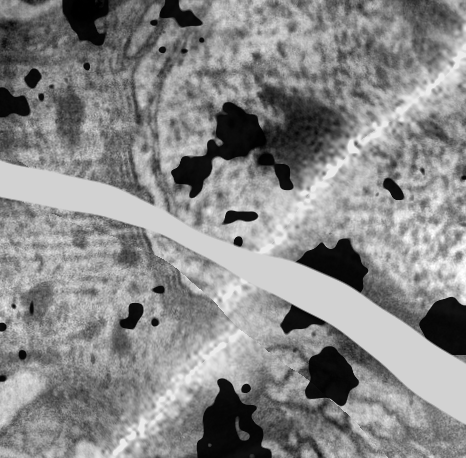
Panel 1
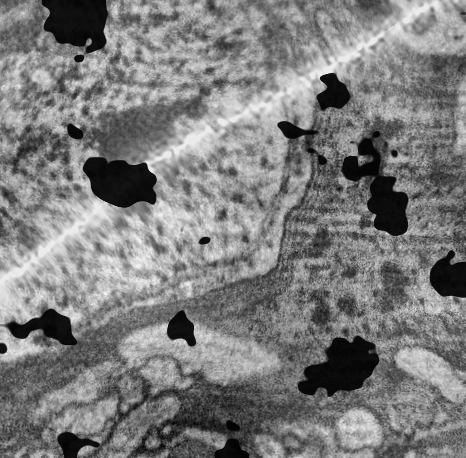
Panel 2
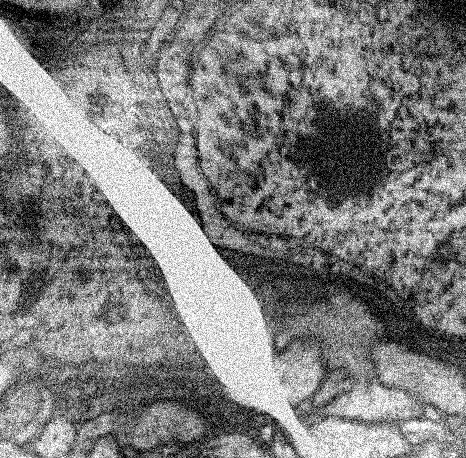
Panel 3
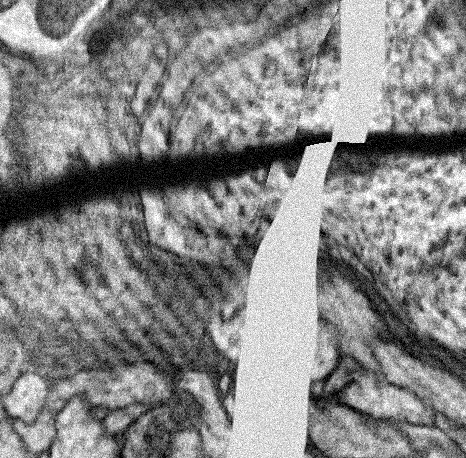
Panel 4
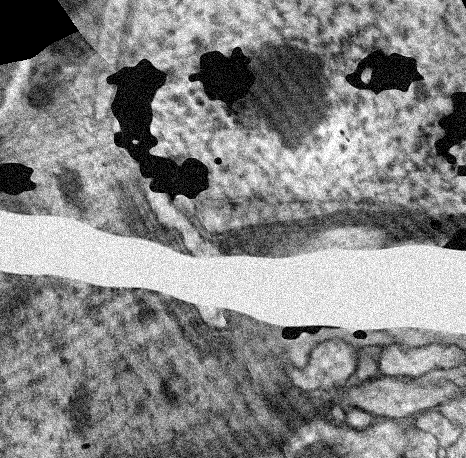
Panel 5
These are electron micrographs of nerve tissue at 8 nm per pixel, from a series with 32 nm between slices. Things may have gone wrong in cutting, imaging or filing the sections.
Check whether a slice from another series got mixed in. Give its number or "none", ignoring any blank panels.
none

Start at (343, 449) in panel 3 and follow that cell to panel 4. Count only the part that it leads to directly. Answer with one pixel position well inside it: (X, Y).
(345, 435)

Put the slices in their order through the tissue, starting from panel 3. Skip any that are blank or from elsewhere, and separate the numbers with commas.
3, 4, 5, 1, 2

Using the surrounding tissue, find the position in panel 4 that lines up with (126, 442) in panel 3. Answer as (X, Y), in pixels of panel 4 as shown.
(100, 401)

